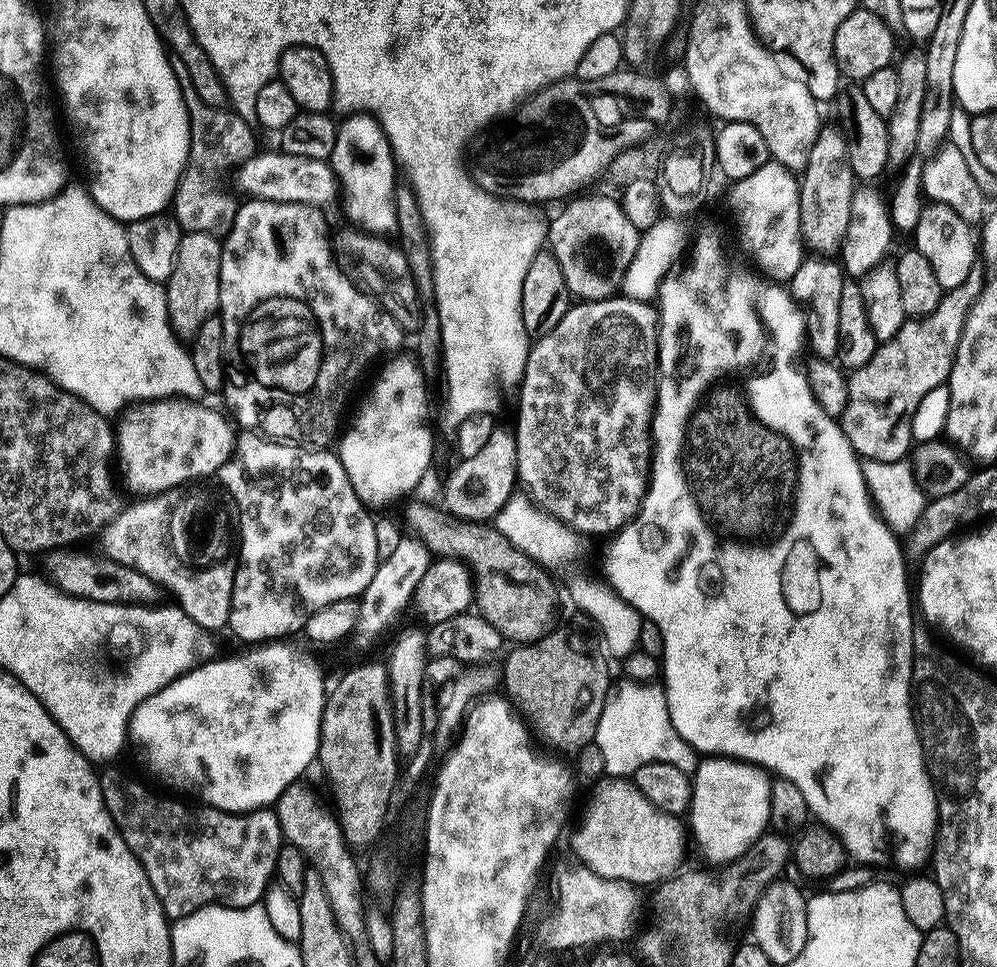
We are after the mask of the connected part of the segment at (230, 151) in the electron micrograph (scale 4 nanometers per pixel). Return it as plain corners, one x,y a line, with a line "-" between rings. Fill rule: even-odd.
185,79
180,89
188,111
192,141
188,147
188,164
180,176
170,208
184,232
224,234
232,227
238,207
237,201
224,200
224,175
231,168
232,171
239,169
251,156
257,155
253,125
227,107
206,106
194,91
194,82

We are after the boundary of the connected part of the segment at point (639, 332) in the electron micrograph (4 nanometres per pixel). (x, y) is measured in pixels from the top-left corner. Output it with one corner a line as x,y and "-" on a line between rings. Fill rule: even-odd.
617,294
599,304
596,302
576,302
568,312
550,330
548,336
539,337
528,349
528,361
524,367
524,376
518,381
520,388
520,409
516,412
516,474
521,485
525,484
537,505
555,514
574,531
587,536
604,536
615,534
629,524
640,513
640,503
648,493
650,483
650,465
654,459
652,441
652,419
656,414
656,386
658,383
658,365
660,363
660,318
657,309
643,300
630,300
623,294
-
601,312
604,317
592,324
592,316

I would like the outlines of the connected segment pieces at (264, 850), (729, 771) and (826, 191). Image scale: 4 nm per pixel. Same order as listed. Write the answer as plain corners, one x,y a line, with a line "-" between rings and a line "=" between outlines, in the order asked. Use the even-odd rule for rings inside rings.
188,807
188,858
186,840
172,840
172,848
132,851
146,870
146,878
150,878
150,886
158,894
165,916
172,922
210,904
245,908
261,903
280,852
280,823
271,807
250,812
223,812
221,808
203,807
=
704,758
697,763
690,809
692,830
701,850
716,863
713,865
739,861
739,856
765,835
771,793
769,773
757,765
731,758
=
821,127
820,134
808,154
808,167
803,169
800,186
800,239
809,253
820,258
832,258
837,255
844,241
846,226
850,226
850,198
854,187
854,177
848,165
843,133
837,128

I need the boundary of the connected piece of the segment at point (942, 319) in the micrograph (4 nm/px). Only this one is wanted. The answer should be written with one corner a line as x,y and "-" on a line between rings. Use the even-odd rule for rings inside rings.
972,278
962,286
947,289
942,302
938,302
938,310
919,319
905,319
898,332
883,341
874,356
847,377
848,404
840,413
838,423
844,429
844,437
857,457
882,463
898,463
909,455
914,444
914,410
918,402
930,394
930,390
941,387
947,381
968,309
979,292
980,284

